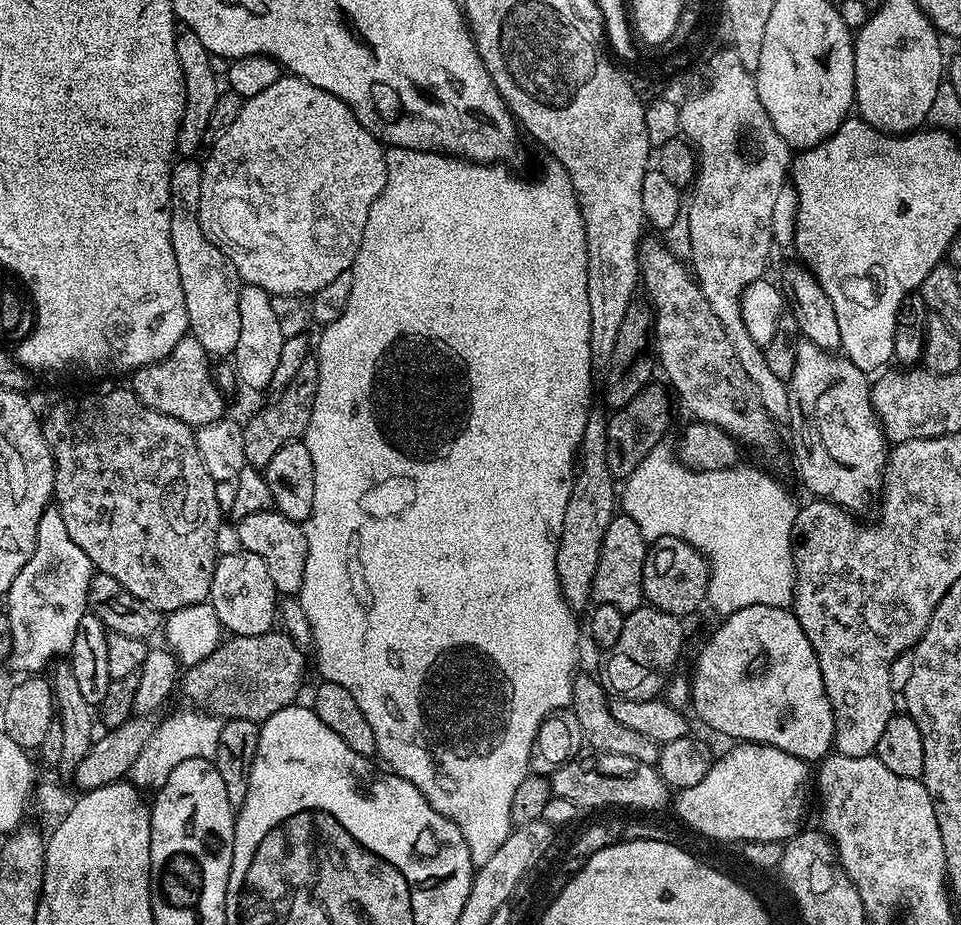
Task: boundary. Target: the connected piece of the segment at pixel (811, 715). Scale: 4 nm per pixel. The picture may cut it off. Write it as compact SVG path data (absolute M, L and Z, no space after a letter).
M746 606L737 612L727 613L724 620L712 632L712 637L700 648L700 653L696 656L696 665L690 671L690 708L700 715L700 720L708 728L713 728L716 732L721 732L724 736L733 736L736 742L751 742L753 744L768 744L778 750L788 751L796 755L798 759L807 762L820 762L833 751L836 738L836 719L832 713L832 703L824 689L822 682L822 670L818 666L818 658L802 630L802 626L796 620L795 611L787 607L775 608L774 606Z

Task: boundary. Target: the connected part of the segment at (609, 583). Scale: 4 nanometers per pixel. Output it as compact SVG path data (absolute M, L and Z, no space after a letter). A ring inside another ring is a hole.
M623 514L613 515L610 526L606 526L606 538L602 538L598 570L594 570L591 599L596 604L614 606L619 612L627 614L645 603L644 591L642 590L642 566L646 562L648 545L649 541L644 539L642 530L638 530L638 522L634 522L634 518Z

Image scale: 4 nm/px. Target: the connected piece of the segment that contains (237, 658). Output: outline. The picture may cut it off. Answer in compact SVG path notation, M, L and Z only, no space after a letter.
M273 630L262 634L261 636L232 636L221 642L215 650L208 657L202 658L196 665L189 667L182 676L182 688L184 684L184 692L193 700L193 705L199 706L203 711L217 717L217 718L231 718L236 717L238 719L250 719L255 722L263 722L272 716L278 710L289 707L293 703L292 700L300 692L300 683L304 680L304 656L300 653L301 645L297 641L293 640L291 636L285 634L283 631Z

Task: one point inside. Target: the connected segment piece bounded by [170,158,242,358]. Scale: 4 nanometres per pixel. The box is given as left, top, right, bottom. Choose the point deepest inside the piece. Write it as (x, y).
(210, 284)

